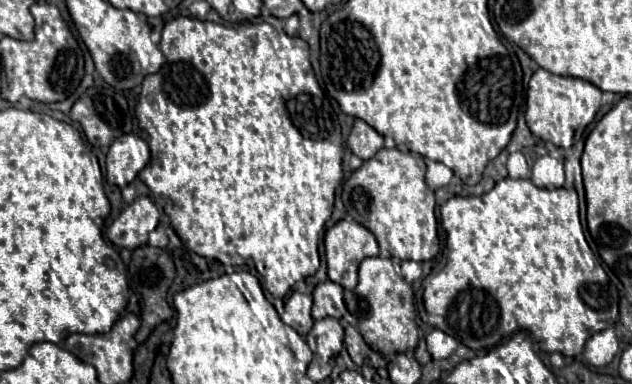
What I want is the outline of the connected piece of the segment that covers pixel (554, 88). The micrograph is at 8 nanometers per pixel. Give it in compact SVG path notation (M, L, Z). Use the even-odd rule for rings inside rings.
M538 68L532 74L528 96L526 96L526 124L534 136L542 138L544 142L552 142L560 148L570 148L574 144L574 134L578 128L586 128L598 108L600 108L602 90L596 88L592 82L572 78L572 76L556 76L544 68Z

